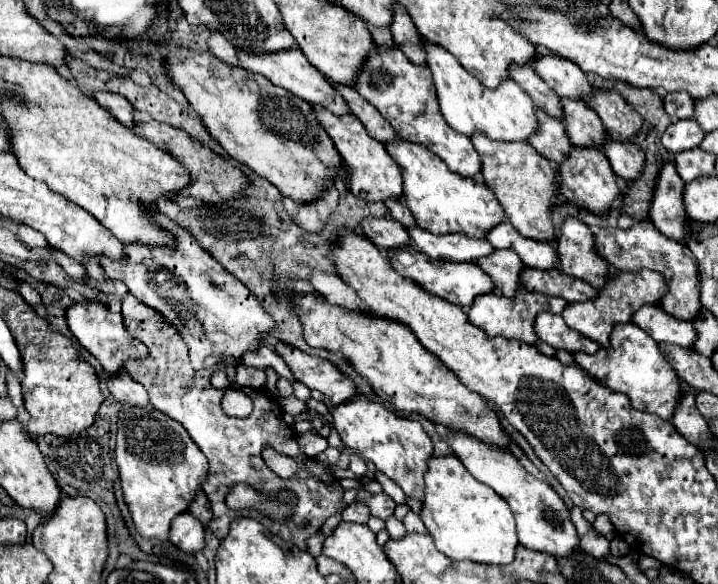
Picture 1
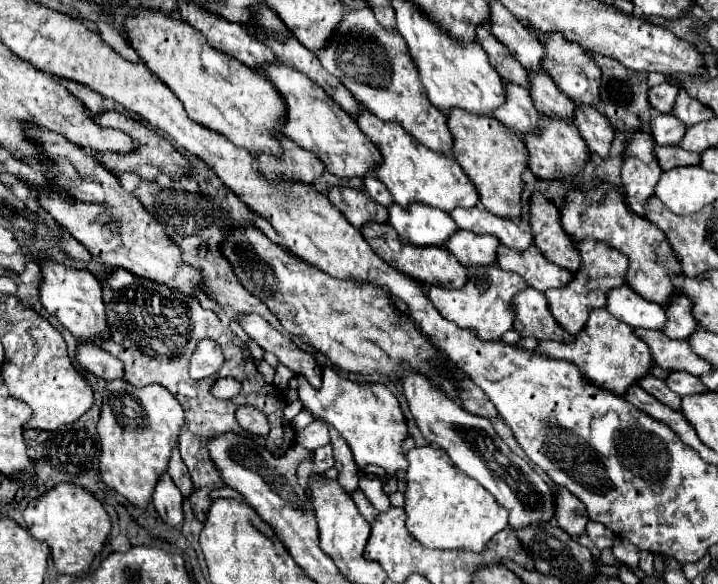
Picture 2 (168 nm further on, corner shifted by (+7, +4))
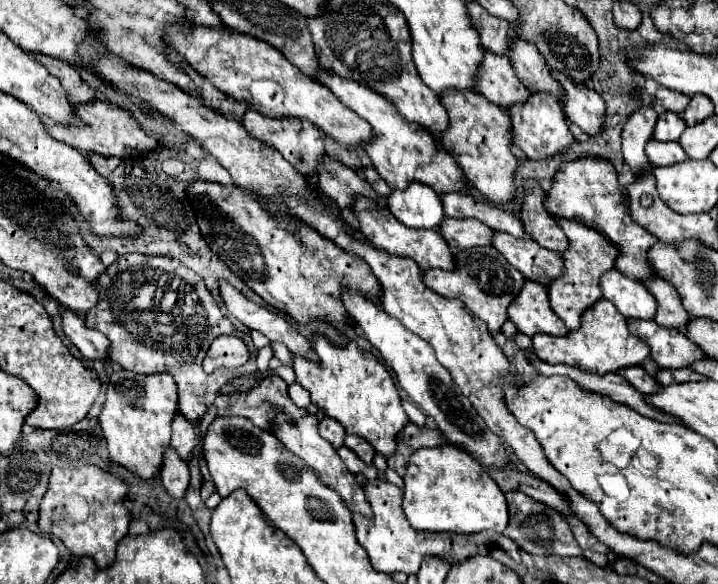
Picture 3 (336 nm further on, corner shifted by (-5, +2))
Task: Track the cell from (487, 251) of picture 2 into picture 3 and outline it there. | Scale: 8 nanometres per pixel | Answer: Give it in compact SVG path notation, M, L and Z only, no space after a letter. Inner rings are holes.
M444 217L444 225L440 225L440 235L454 249L468 249L476 245L490 245L494 231L488 229L482 221L456 221Z

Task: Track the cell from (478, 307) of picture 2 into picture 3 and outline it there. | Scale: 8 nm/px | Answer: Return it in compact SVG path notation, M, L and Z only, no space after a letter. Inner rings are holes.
M488 245L488 249L464 249L464 253L454 251L454 269L428 269L424 271L424 283L436 291L442 293L448 299L460 299L470 313L474 313L478 319L482 319L492 333L500 331L502 323L508 319L508 305L512 299L520 293L524 285L524 275L504 261L504 257Z

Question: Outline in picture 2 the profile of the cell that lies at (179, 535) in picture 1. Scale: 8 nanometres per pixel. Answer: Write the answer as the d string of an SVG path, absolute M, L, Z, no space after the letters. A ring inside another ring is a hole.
M164 475L158 485L156 491L152 495L154 507L158 511L158 515L172 527L178 527L184 523L184 511L182 511L182 493L176 489L176 485L172 483L170 475Z

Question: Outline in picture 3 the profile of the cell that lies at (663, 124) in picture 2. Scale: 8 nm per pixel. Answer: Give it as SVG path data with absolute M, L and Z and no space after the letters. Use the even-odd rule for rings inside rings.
M664 111L656 121L656 133L652 137L656 141L678 141L684 129L686 129L686 123L678 113Z

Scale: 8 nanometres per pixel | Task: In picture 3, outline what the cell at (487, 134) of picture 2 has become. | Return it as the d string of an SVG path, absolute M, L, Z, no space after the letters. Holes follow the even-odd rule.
M446 93L440 97L448 111L448 127L440 133L444 149L452 153L468 183L474 185L490 203L506 203L514 199L516 157L510 151L510 117L498 105L492 105L480 93Z

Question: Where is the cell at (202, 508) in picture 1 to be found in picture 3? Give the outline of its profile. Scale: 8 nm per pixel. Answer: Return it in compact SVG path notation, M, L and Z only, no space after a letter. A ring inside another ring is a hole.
M176 413L176 421L172 421L172 441L170 445L184 457L186 461L190 459L192 447L194 447L194 427L184 419L180 413Z

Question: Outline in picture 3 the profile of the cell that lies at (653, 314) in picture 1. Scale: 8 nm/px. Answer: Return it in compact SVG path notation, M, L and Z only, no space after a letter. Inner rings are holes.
M608 269L608 273L600 277L600 291L602 297L608 299L624 317L654 319L656 315L654 297L640 281L624 277L618 269Z

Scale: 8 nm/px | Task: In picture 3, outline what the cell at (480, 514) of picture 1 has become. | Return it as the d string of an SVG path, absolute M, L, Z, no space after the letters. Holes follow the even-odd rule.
M454 445L418 449L410 455L404 473L402 509L410 525L420 531L460 531L472 535L492 529L502 533L508 525L508 505L500 487L466 451Z

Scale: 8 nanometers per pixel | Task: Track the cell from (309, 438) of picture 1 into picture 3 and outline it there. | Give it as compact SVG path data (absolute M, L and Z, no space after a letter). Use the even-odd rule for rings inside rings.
M324 417L324 419L320 419L320 435L322 435L328 443L332 443L336 449L340 449L340 447L344 445L344 435L346 435L346 431L344 431L344 427L342 427L340 423L332 421L330 417Z

